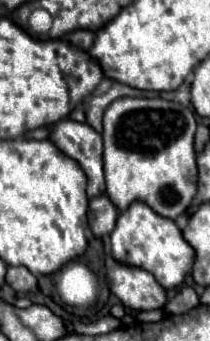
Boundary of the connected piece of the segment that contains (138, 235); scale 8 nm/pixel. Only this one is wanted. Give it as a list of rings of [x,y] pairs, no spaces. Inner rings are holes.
[[[136,201],[118,217],[114,231],[110,233],[110,257],[118,263],[140,267],[152,273],[164,289],[170,289],[184,281],[186,273],[192,267],[194,249],[184,241],[182,231],[172,219],[160,217],[158,213],[152,213],[148,205]]]

